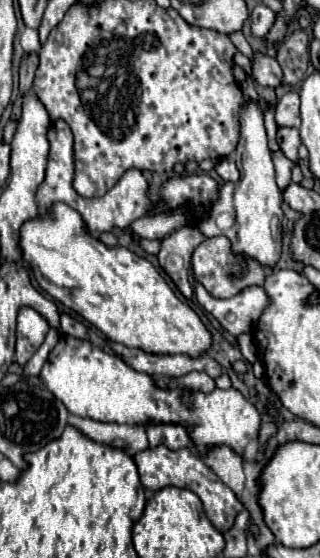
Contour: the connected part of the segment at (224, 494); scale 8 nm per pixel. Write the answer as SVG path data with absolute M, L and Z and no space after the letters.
M164 445L156 447L156 449L146 449L138 455L134 455L134 461L140 469L140 481L146 489L150 491L158 491L158 489L164 489L164 487L180 487L180 489L190 489L192 493L196 493L204 505L204 511L206 511L206 517L210 519L210 523L220 531L220 533L226 533L232 525L234 525L234 519L236 515L244 509L244 505L238 501L236 493L224 485L216 475L214 471L204 463L204 459L200 455L196 455L190 447L184 447L184 449L178 449L178 451L172 451L172 449L166 449Z

